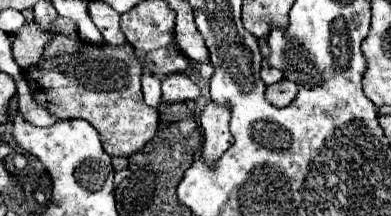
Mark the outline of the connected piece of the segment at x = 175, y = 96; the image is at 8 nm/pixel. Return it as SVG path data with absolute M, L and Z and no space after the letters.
M170 74L162 80L162 102L188 102L200 96L200 88L186 74Z

